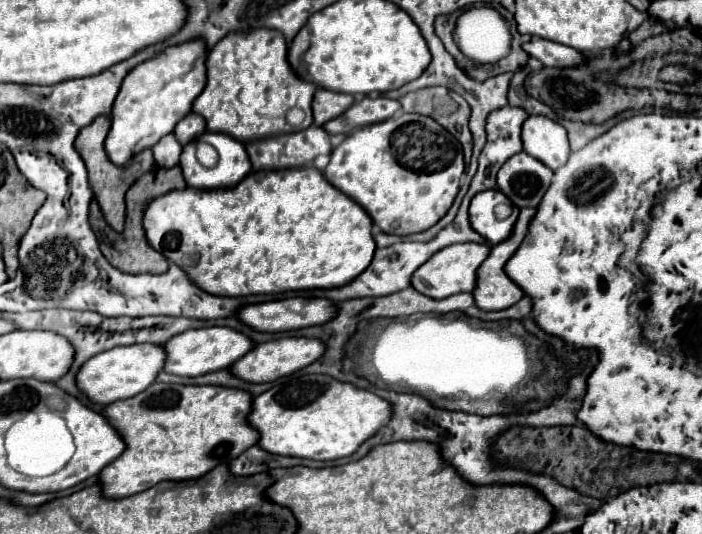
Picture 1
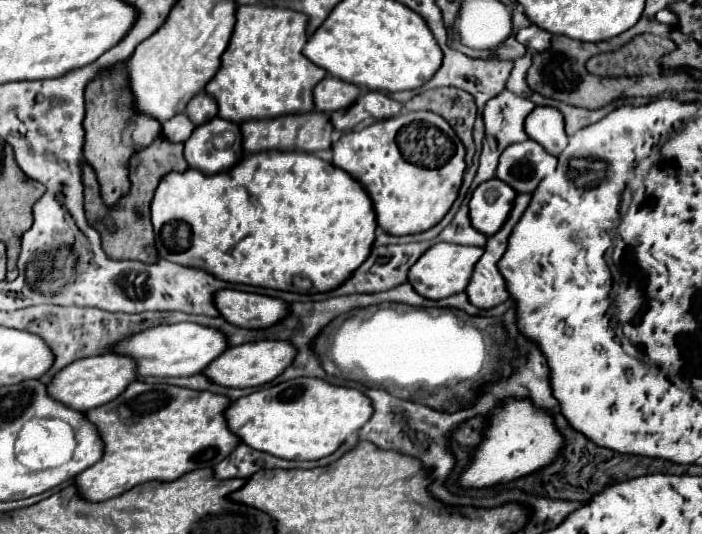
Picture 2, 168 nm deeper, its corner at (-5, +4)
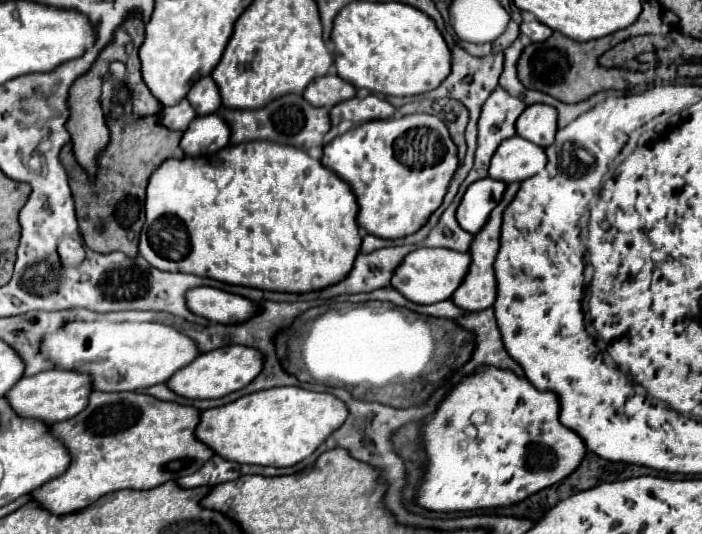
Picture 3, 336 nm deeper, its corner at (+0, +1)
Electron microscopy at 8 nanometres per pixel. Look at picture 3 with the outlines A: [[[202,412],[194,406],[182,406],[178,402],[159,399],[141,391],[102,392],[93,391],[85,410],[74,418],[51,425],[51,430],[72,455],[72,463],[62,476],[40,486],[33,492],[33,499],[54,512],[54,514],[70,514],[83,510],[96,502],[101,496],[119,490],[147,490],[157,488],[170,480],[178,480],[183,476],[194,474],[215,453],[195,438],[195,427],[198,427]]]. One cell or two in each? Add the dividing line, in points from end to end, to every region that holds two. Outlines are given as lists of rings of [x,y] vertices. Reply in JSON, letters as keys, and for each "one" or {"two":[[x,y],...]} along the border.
{"A":"one"}

